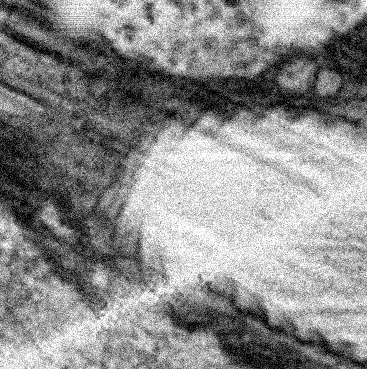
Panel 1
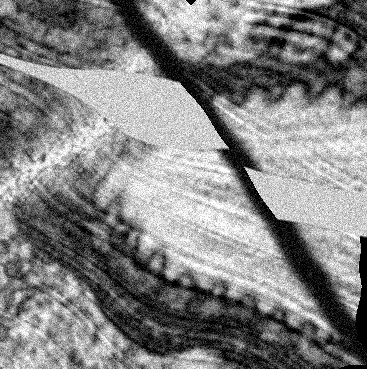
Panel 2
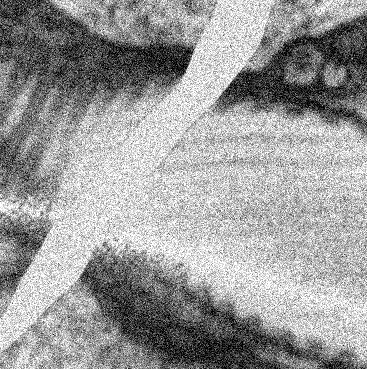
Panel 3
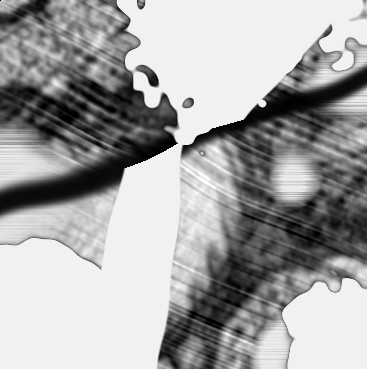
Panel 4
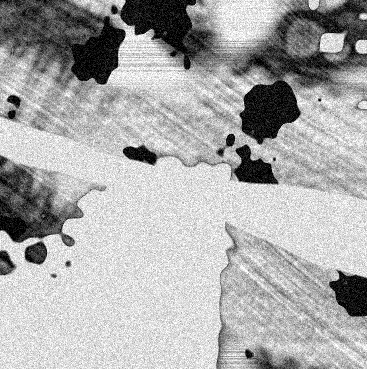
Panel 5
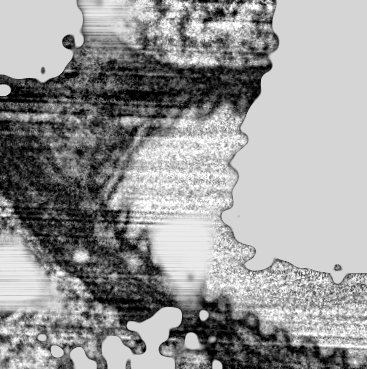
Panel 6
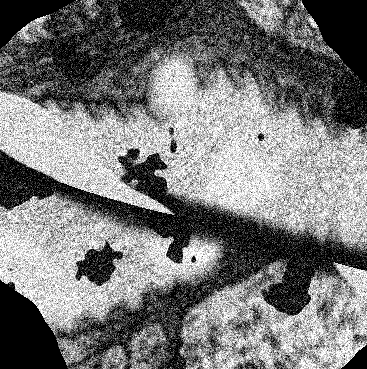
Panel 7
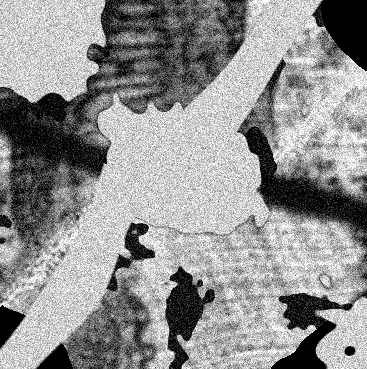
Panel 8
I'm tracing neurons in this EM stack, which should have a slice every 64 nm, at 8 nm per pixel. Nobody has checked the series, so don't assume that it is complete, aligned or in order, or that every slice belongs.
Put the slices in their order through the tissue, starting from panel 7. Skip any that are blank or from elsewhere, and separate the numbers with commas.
7, 5, 3, 8, 2, 6, 1, 4

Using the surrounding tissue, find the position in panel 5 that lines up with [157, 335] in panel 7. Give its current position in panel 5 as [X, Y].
[291, 40]

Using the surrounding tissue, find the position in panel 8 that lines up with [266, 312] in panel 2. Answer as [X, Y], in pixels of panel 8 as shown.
[134, 293]

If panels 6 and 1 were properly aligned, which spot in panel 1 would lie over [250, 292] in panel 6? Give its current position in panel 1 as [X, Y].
[260, 285]

